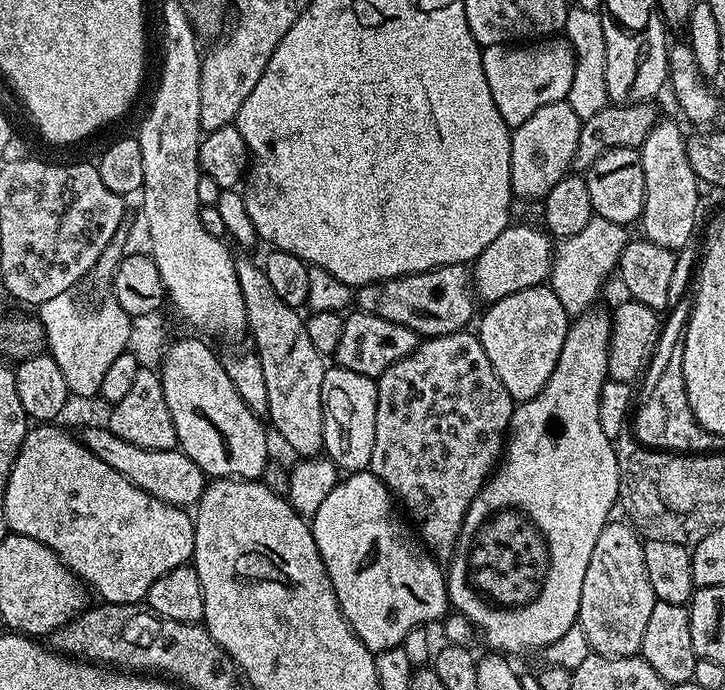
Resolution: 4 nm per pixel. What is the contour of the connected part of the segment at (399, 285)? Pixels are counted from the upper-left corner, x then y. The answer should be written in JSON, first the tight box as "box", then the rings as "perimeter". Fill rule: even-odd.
{"box":[354,264,475,338],"perimeter":[[[462,264],[370,282],[354,292],[354,304],[359,311],[386,318],[386,322],[398,322],[398,326],[414,330],[420,338],[465,331],[471,325],[468,323],[472,320],[475,303],[472,277],[469,269]]]}

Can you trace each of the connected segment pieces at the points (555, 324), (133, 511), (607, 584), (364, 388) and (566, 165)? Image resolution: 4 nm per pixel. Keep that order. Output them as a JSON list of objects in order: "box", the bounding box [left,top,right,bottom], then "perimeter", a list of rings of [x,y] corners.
[{"box":[478,286,570,401],"perimeter":[[[548,286],[518,290],[518,294],[491,301],[487,308],[488,313],[481,318],[478,327],[486,358],[490,358],[490,366],[494,366],[513,401],[533,400],[542,386],[546,386],[550,374],[554,374],[554,366],[558,366],[558,354],[562,354],[562,342],[566,342],[570,315]]]},{"box":[6,422,196,604],"perimeter":[[[40,422],[29,427],[26,438],[18,450],[18,458],[10,470],[10,478],[6,482],[6,522],[9,533],[34,538],[34,542],[42,542],[42,546],[54,550],[54,554],[58,554],[60,561],[73,574],[80,577],[95,595],[96,592],[100,595],[99,599],[103,603],[140,604],[147,597],[150,586],[154,586],[154,582],[158,582],[158,578],[162,578],[162,574],[175,568],[185,567],[191,561],[194,550],[194,530],[196,529],[193,517],[185,509],[179,508],[177,504],[167,504],[146,494],[146,490],[134,486],[134,482],[130,482],[125,476],[118,474],[118,470],[110,470],[110,466],[106,466],[106,462],[102,462],[102,458],[95,456],[77,437],[75,440],[70,433],[63,432],[62,429],[55,428],[56,426],[52,422]]]},{"box":[578,523,656,656],"perimeter":[[[631,523],[604,525],[586,578],[582,582],[578,627],[586,634],[589,649],[597,656],[635,656],[642,646],[646,622],[656,605],[656,595],[646,574],[644,546],[637,529]]]},{"box":[322,366,376,473],"perimeter":[[[328,366],[322,378],[322,414],[324,415],[324,452],[345,473],[363,472],[374,454],[376,421],[376,380],[354,374],[354,370]]]},{"box":[510,100,582,201],"perimeter":[[[559,100],[553,104],[542,106],[542,110],[534,110],[526,122],[522,122],[512,132],[512,145],[510,146],[510,178],[512,191],[517,197],[524,200],[539,201],[564,176],[569,175],[572,168],[572,159],[578,150],[578,134],[582,121],[574,110],[570,110],[567,100]]]}]

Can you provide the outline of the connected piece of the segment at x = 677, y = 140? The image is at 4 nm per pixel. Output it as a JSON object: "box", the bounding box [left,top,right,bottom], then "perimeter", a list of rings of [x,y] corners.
{"box":[638,119,702,253],"perimeter":[[[657,119],[656,125],[646,134],[646,142],[638,150],[642,158],[642,174],[646,178],[644,213],[639,223],[644,224],[643,239],[658,246],[666,246],[671,252],[679,253],[692,240],[696,228],[696,211],[700,208],[702,194],[684,146],[686,136],[672,120]]]}

